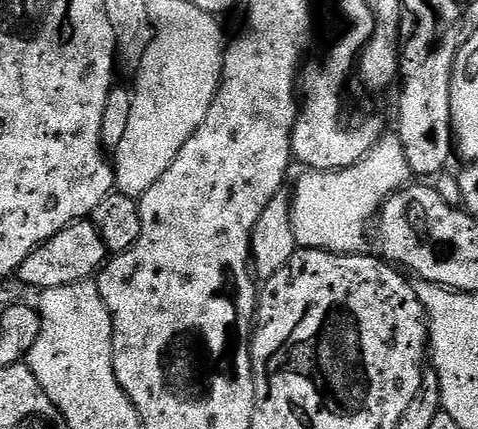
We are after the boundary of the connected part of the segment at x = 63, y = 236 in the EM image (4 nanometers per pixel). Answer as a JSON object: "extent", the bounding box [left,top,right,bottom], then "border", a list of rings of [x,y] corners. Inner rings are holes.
{"extent":[17,219,109,291],"border":[[[84,219],[65,227],[53,239],[39,245],[25,263],[21,263],[17,277],[36,291],[53,287],[69,287],[82,281],[90,281],[102,270],[109,254],[101,235],[90,220]]]}

